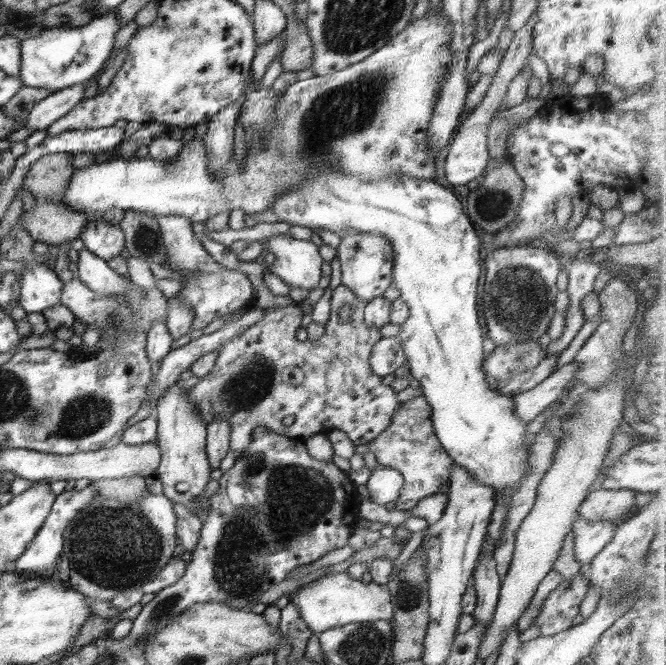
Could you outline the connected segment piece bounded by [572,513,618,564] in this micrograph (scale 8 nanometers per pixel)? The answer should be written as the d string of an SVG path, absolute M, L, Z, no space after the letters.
M577 513L572 532L575 534L574 554L581 564L590 563L612 540L617 525L615 521L586 522Z

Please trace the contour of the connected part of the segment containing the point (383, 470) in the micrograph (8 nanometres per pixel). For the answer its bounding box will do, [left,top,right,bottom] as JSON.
[367,463,404,505]

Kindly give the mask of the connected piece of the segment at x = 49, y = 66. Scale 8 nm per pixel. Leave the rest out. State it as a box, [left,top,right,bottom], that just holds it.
[19,9,120,93]

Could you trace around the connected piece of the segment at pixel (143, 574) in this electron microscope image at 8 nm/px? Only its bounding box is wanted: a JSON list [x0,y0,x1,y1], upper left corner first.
[62,492,177,600]

